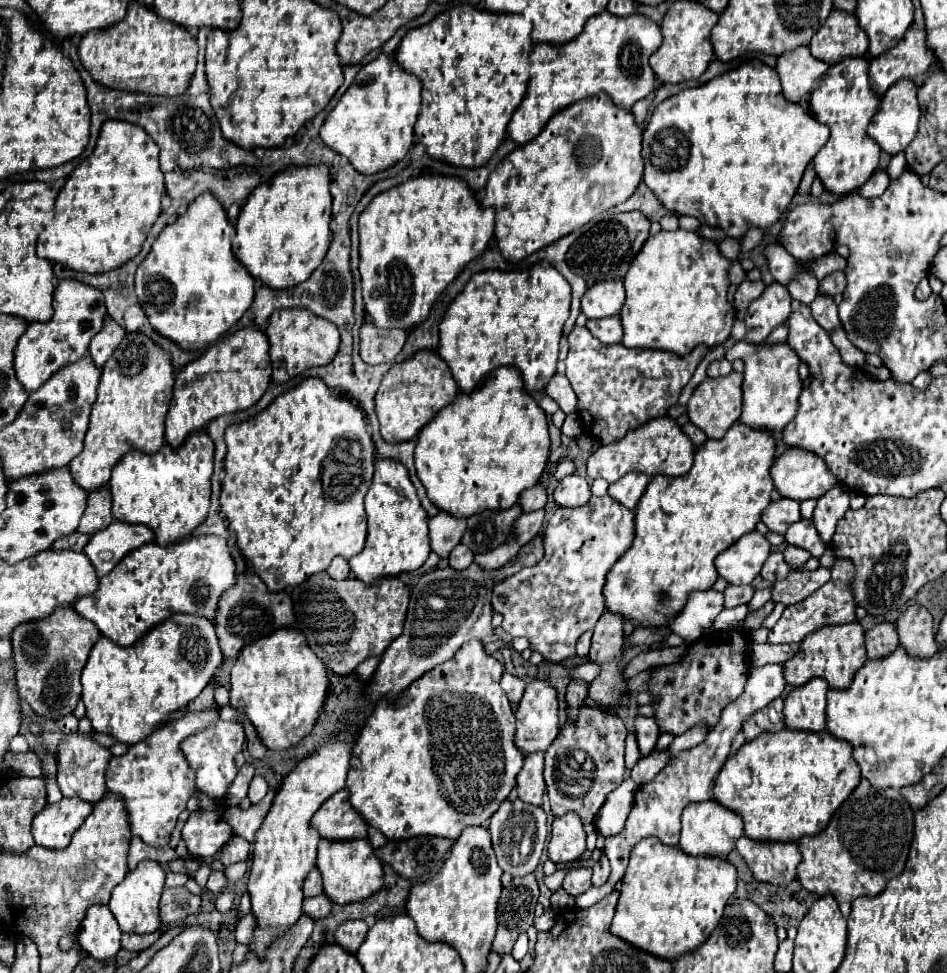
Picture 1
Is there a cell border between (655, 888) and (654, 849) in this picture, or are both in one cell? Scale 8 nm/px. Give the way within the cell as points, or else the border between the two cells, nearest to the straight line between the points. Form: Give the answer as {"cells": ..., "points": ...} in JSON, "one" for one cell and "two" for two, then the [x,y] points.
{"cells":"one","points":[[666,868]]}

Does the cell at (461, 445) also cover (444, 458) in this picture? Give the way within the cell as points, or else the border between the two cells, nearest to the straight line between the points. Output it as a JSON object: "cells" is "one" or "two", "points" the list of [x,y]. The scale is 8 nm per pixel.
{"cells":"one","points":[[453,454]]}

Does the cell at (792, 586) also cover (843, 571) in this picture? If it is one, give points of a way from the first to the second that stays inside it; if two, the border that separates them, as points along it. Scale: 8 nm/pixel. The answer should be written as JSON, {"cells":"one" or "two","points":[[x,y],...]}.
{"cells":"two","points":[[786,606],[796,605],[814,594],[817,589],[820,589],[831,579],[832,570]]}

